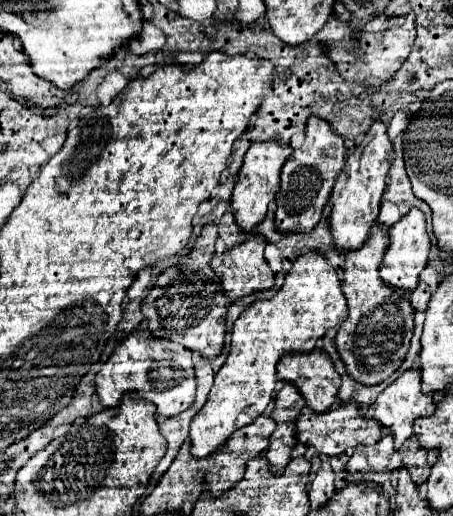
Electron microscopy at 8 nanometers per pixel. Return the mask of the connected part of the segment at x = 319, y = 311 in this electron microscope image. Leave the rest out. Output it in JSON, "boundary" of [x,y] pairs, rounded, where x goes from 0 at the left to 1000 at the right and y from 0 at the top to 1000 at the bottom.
{"boundary":[[[706,486],[662,494],[614,568],[600,579],[547,591],[521,618],[503,696],[477,723],[455,785],[419,820],[428,886],[472,878],[517,831],[556,820],[574,800],[583,800],[605,762],[614,696],[636,680],[689,680],[702,657],[728,634],[751,630],[764,610],[764,576],[728,506]]]}

